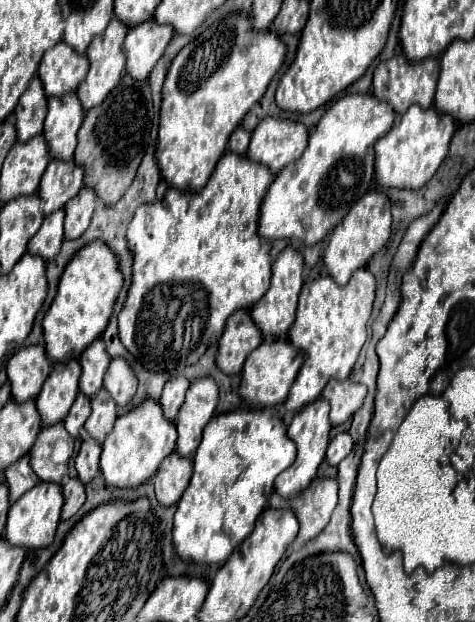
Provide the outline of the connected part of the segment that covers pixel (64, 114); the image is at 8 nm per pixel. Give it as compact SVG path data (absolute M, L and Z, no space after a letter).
M75 91L69 95L49 99L49 113L45 119L45 139L49 143L51 157L57 159L73 159L73 151L77 145L77 131L83 123L85 109L79 103Z

